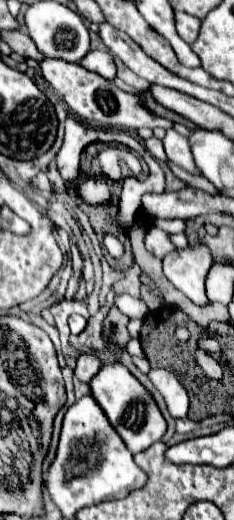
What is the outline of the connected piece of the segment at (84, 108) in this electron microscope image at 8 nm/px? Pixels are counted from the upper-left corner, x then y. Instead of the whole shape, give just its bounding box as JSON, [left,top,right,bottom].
[41,58,171,130]

